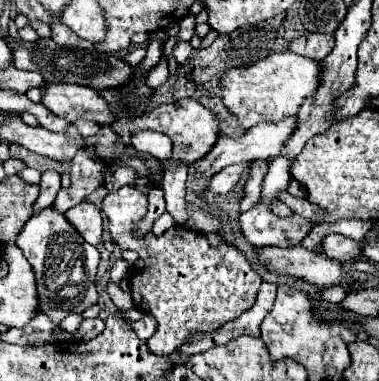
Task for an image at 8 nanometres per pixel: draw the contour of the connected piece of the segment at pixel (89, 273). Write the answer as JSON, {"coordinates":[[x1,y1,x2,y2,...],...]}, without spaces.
{"coordinates":[[46,208,32,216,16,240,18,248,26,256,28,264,34,268,36,288,38,288,38,312,46,314,54,324,60,324,72,312,82,312,96,304,96,268,100,254,94,246,86,244,84,238,74,230,74,226,64,218,64,214,54,208]]}

